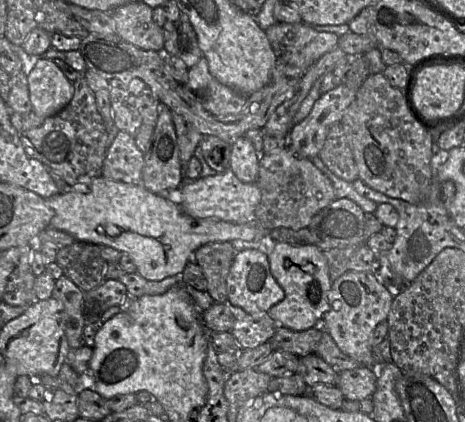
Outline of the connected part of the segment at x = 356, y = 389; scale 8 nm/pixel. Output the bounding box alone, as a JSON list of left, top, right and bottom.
[337,366,377,400]

